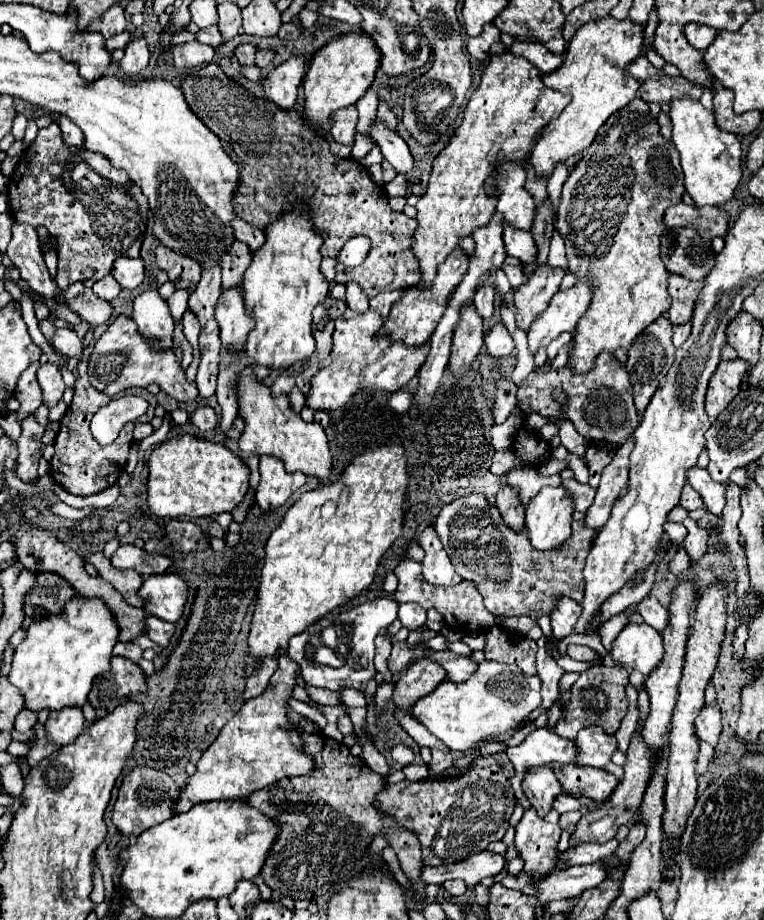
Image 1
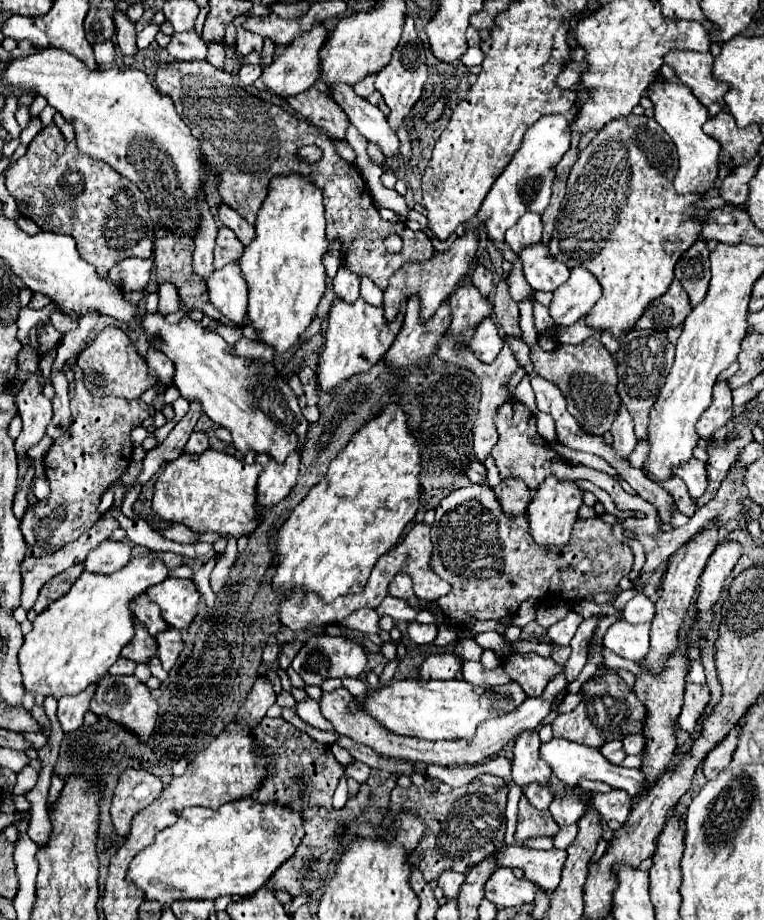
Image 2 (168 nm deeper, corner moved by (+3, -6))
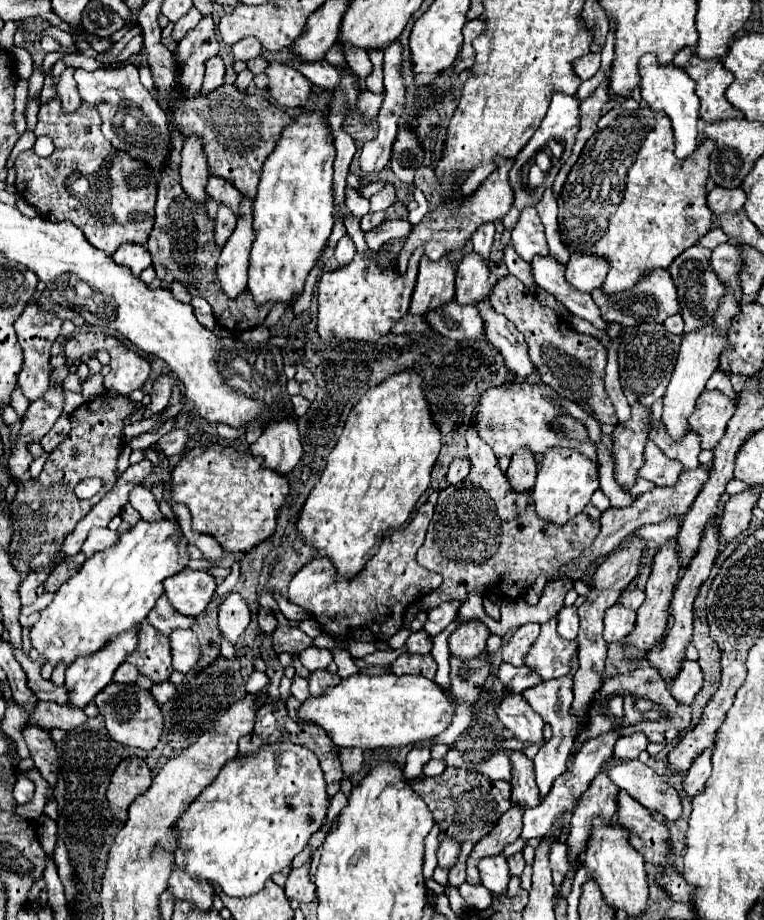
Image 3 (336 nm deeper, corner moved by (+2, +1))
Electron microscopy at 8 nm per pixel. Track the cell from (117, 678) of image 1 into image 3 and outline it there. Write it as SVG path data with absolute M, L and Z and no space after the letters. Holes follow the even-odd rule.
M110 682L94 698L94 704L98 706L100 714L106 718L106 730L110 738L114 738L116 742L122 742L124 746L132 746L132 748L144 748L144 750L152 750L158 744L158 738L162 734L162 714L154 696L148 690L142 690L136 684Z

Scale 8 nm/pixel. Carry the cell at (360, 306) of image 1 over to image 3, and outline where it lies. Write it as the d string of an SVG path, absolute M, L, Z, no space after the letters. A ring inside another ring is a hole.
M344 234L340 240L338 240L338 246L336 246L336 252L334 252L334 258L338 260L340 266L344 266L346 262L352 262L356 254L356 246L352 242L352 238L348 234Z

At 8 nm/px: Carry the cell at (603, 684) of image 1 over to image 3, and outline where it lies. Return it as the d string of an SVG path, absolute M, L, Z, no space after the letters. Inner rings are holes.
M640 666L632 672L604 678L598 694L594 694L594 702L588 706L586 718L582 722L578 722L578 718L574 716L574 720L576 720L574 736L578 742L586 742L590 738L598 738L608 732L616 732L620 736L630 736L630 734L642 732L642 734L646 734L646 738L650 742L668 744L690 726L690 706L680 706L674 700L666 682L658 676L656 670L652 670L650 666ZM614 696L620 696L624 702L622 716L614 716L606 708L606 702Z

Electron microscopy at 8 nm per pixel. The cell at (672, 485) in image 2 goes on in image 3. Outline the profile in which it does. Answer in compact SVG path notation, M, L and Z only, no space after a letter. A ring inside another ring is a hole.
M652 440L646 442L644 464L638 470L640 478L646 478L646 480L654 482L656 486L674 486L674 482L678 482L678 476L682 470L684 470L684 466L678 460L666 458Z

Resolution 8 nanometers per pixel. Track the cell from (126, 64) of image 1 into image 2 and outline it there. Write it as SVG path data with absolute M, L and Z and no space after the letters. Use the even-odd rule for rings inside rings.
M115 9L113 11L113 21L117 27L117 45L123 55L135 57L137 55L137 45L135 45L135 23L125 15L125 11Z

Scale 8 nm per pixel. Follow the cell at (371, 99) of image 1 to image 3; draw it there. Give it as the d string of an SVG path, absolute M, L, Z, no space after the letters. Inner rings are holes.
M346 48L348 52L346 52L346 62L350 64L350 68L360 76L360 78L366 78L366 76L370 76L372 74L372 70L374 70L374 66L372 66L372 62L370 62L370 58L368 58L368 52L366 50L356 50L356 48Z

